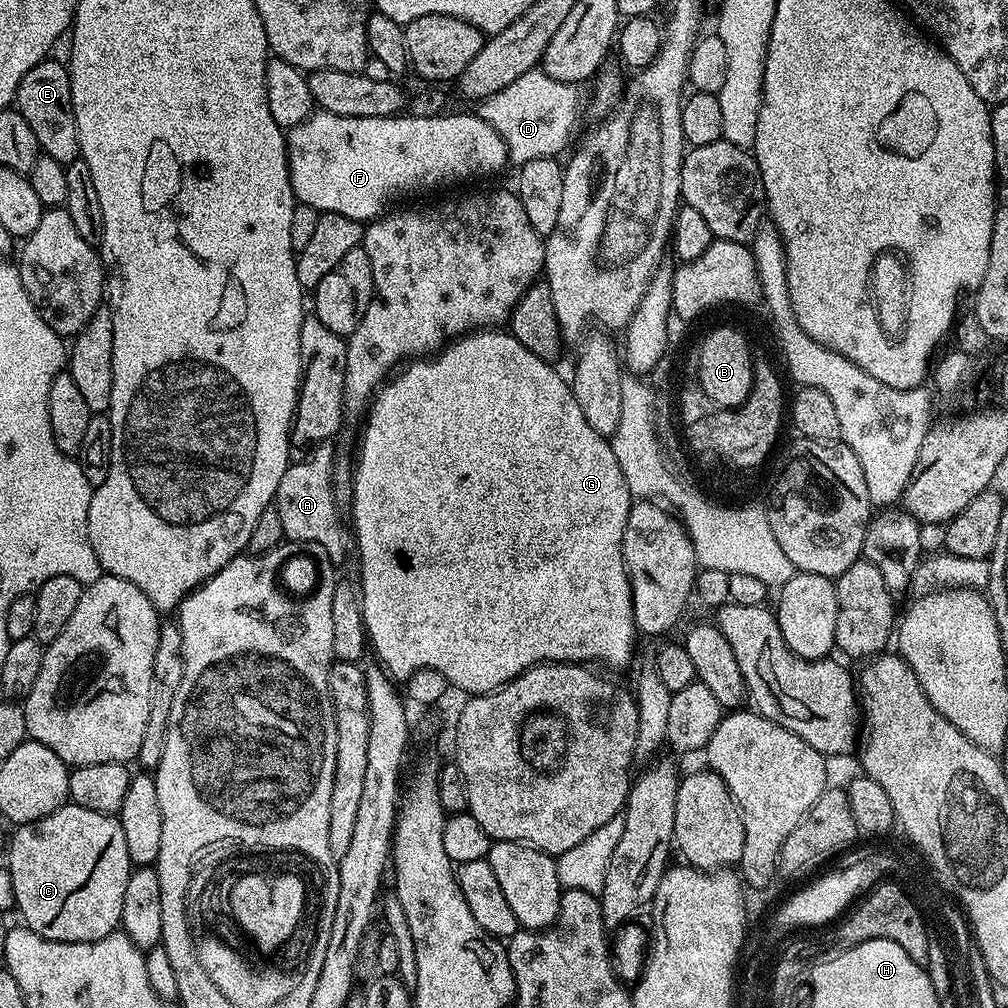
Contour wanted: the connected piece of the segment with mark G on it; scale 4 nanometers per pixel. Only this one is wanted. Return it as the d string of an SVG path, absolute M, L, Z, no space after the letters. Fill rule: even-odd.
M477 330L477 331L475 331L475 332L469 332L469 333L468 333L468 335L466 335L466 336L462 336L462 337L459 337L459 338L457 338L457 339L455 339L455 340L453 340L453 341L451 341L451 342L449 342L449 343L447 343L447 344L445 344L445 345L444 345L444 347L443 347L443 348L441 348L441 349L440 349L440 351L439 351L439 352L437 352L437 353L435 353L435 355L433 355L433 356L432 356L432 357L431 357L431 358L416 358L416 359L413 359L413 360L412 360L412 361L411 361L411 362L408 362L408 363L405 363L405 364L404 364L404 365L403 365L403 367L401 367L401 368L400 368L400 369L399 369L399 371L397 371L397 372L396 372L396 373L395 373L395 375L393 375L393 376L392 376L392 377L391 377L391 378L388 378L388 379L385 379L385 381L384 381L384 383L383 383L383 384L381 384L381 385L380 385L380 387L379 387L379 388L377 388L377 389L376 389L376 391L375 391L375 393L374 393L374 395L373 395L373 397L372 397L372 399L371 399L371 401L370 401L370 407L369 407L369 408L368 408L368 409L367 409L367 412L366 412L366 415L365 415L365 416L364 416L364 417L363 417L363 419L364 419L364 418L365 418L365 420L364 420L364 433L362 433L362 434L361 434L361 436L360 436L360 449L358 449L358 450L357 450L357 452L356 452L356 464L355 464L355 460L354 460L354 471L353 471L353 473L352 473L352 483L351 483L351 485L350 485L350 505L351 505L351 504L352 504L352 524L351 524L351 520L350 520L350 532L351 532L351 535L352 535L352 536L353 536L353 537L354 537L354 552L357 552L357 554L358 554L358 555L360 555L360 580L359 580L359 579L358 579L358 591L359 591L359 594L360 594L360 605L361 605L361 606L362 606L362 618L363 618L363 619L364 619L364 625L365 625L365 626L366 626L366 630L367 630L367 631L368 631L368 643L369 643L369 645L370 645L370 648L371 648L371 651L372 651L372 652L373 652L373 653L374 653L374 652L375 652L375 651L376 651L376 656L377 656L377 657L376 657L376 656L375 656L375 659L376 659L376 660L377 660L377 661L379 661L379 663L380 663L380 664L381 664L381 665L382 665L382 667L383 667L383 669L384 669L384 671L385 671L385 672L387 672L387 673L388 673L388 675L389 675L389 676L391 676L391 677L392 677L392 679L393 679L393 680L395 680L395 681L397 681L397 682L405 682L405 681L406 681L406 680L408 680L408 679L409 679L409 678L410 678L410 676L411 676L411 675L413 675L413 674L414 674L414 672L415 672L415 671L418 671L418 670L422 670L422 669L423 669L423 668L429 668L429 669L430 669L430 670L436 670L436 671L437 671L437 672L438 672L438 673L440 673L440 674L442 674L442 675L444 675L444 676L445 676L445 677L446 677L446 679L448 679L448 683L449 683L449 685L451 685L451 687L452 687L452 688L453 688L453 689L456 689L456 688L461 688L461 690L462 690L462 691L464 691L464 692L468 692L468 693L464 693L464 694L483 694L483 693L486 693L486 692L495 692L495 691L496 691L496 689L498 689L498 688L502 688L502 687L504 687L504 685L505 685L505 684L509 684L509 683L510 683L510 681L511 681L511 680L512 680L512 679L513 679L513 678L515 678L515 676L521 676L521 675L522 675L522 673L523 673L523 672L525 672L525 670L527 670L527 668L533 668L533 667L534 667L534 665L535 665L535 664L546 664L546 663L549 663L549 662L555 662L555 663L557 663L557 664L584 664L584 663L585 663L585 662L592 662L592 661L588 661L588 660L597 660L597 662L598 662L598 663L600 663L600 664L605 664L605 666L606 666L606 667L608 667L608 668L625 668L625 669L627 669L627 668L628 668L628 667L629 667L629 665L631 665L631 663L632 663L632 661L633 661L633 659L634 659L634 657L635 657L635 656L636 656L636 655L637 655L637 652L638 652L638 643L637 643L637 644L636 644L636 639L638 639L638 633L637 633L637 630L636 630L636 623L635 623L635 622L634 622L634 606L633 606L633 605L632 605L632 587L631 587L631 586L630 586L630 582L629 582L629 581L628 581L628 571L627 571L627 570L626 570L626 566L625 566L625 565L624 565L624 555L623 555L623 554L622 554L622 534L623 534L623 533L624 533L624 531L625 531L625 530L626 530L626 518L627 518L627 517L628 517L628 511L629 511L629 510L630 510L630 509L631 509L631 508L632 508L632 506L633 506L633 503L634 503L634 498L633 498L633 497L632 497L632 495L631 495L631 494L630 494L630 490L629 490L629 489L628 489L628 487L627 487L627 486L626 486L626 478L622 478L622 466L618 466L618 458L614 458L614 450L613 450L613 449L612 449L612 446L611 446L611 443L609 443L609 441L608 441L608 440L607 440L607 439L605 439L605 437L603 437L603 436L600 436L600 435L598 435L598 434L597 434L597 432L596 432L596 431L595 431L595 430L594 430L594 426L590 426L590 422L586 422L586 414L582 414L582 406L578 406L578 402L577 402L577 401L576 401L576 399L575 399L575 398L574 398L574 394L573 394L573 393L572 393L572 386L571 386L571 383L569 383L569 381L568 381L568 380L567 380L567 379L565 379L565 377L564 377L564 380L563 380L563 378L562 378L562 377L560 377L560 376L559 376L559 374L558 374L558 373L556 373L556 372L555 372L555 370L554 370L554 369L552 369L552 368L555 368L555 367L553 367L553 365L552 365L552 364L551 364L551 363L549 363L549 361L547 361L547 360L543 360L543 359L542 359L542 358L538 358L538 354L530 354L530 350L526 350L526 346L522 346L522 342L518 342L518 338L514 338L514 337L513 337L513 336L512 336L512 334L511 334L511 331L508 331L508 330Z

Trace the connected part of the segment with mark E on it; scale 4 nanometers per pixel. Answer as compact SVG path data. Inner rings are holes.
M46 58L38 62L24 75L16 91L14 108L22 114L22 118L26 118L26 126L34 130L34 138L38 138L41 153L67 166L80 159L78 126L72 109L67 67L61 61L59 64L52 59Z

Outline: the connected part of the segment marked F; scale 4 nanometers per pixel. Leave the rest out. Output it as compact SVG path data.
M313 111L298 126L287 129L288 169L297 201L317 213L333 212L361 222L371 222L387 213L391 200L412 192L421 184L424 188L440 188L443 184L460 184L475 176L492 176L509 167L506 142L480 116L464 112L418 117L411 114L346 118L342 114Z

